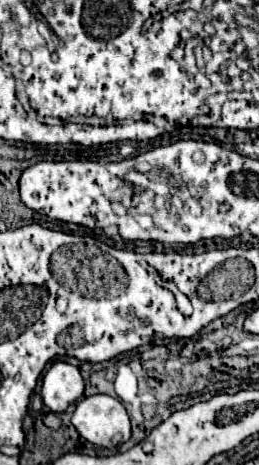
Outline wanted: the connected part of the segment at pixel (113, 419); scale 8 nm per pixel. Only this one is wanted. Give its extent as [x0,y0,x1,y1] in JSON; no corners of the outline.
[72,395,130,447]

